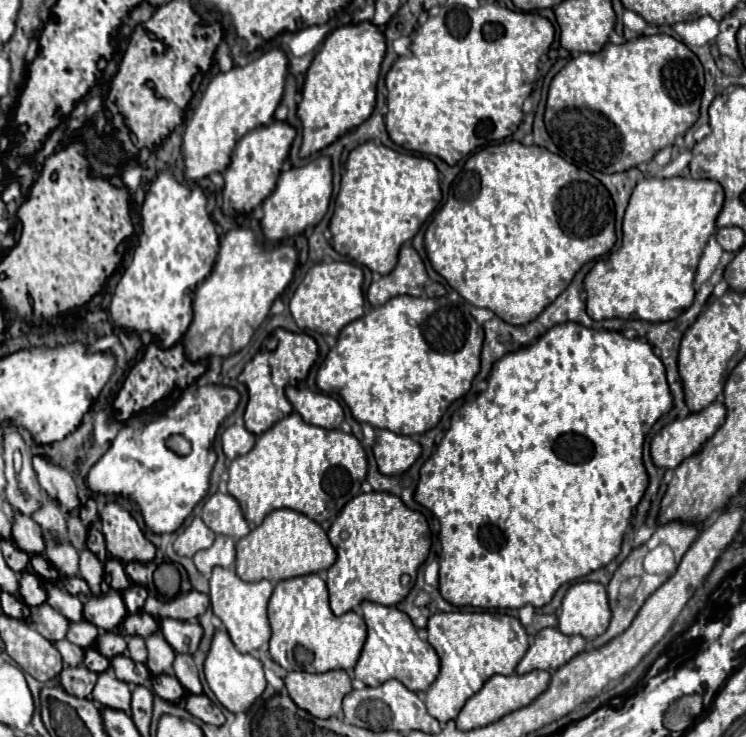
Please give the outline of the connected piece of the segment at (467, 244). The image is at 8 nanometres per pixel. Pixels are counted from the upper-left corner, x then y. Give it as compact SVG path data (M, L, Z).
M504 142L504 144L496 144L496 146L486 146L482 150L478 150L474 156L468 158L468 162L464 164L464 170L456 176L456 180L452 182L450 188L450 196L446 200L446 204L436 212L436 216L432 218L426 236L424 236L424 244L426 244L426 252L428 258L434 266L434 270L438 274L442 274L446 278L446 282L462 296L466 298L470 304L480 306L480 308L488 308L492 310L496 316L500 316L504 322L508 324L528 324L532 322L550 302L554 302L558 298L558 294L562 294L568 284L572 282L574 274L590 260L600 258L602 254L606 254L614 244L616 244L616 218L614 218L614 202L610 198L610 192L606 190L606 186L602 182L598 182L592 174L588 174L586 170L580 170L578 166L566 162L564 158L560 158L558 154L552 154L550 150L542 148L542 146L524 146L520 142Z

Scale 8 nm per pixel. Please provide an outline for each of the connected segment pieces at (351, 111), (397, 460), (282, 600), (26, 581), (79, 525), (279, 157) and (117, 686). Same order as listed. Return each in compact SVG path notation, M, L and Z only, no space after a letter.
M370 20L344 24L328 34L306 72L302 100L298 104L298 118L304 126L300 156L320 152L348 130L360 126L372 114L376 104L376 82L384 54L386 36Z
M376 430L376 432L378 440L372 452L380 472L386 476L398 476L406 472L422 454L422 446L410 436L394 434L390 430Z
M318 574L278 582L268 604L268 618L272 626L270 656L288 672L328 672L336 668L350 670L356 666L366 642L364 618L356 612L334 616L328 606L326 582Z
M24 570L20 574L20 596L28 606L40 606L46 600L42 580L34 570Z
M76 510L68 512L66 524L68 524L68 540L70 540L70 544L72 544L76 550L82 550L82 548L86 546L86 532L88 532L88 526L84 526L84 522L80 522Z
M274 120L268 126L258 126L250 130L244 138L238 140L232 162L224 172L224 192L222 192L222 210L224 214L234 212L252 212L256 206L262 204L262 200L274 190L276 180L282 170L282 162L286 160L292 140L296 136L296 128L288 122Z
M112 668L98 674L98 680L92 690L92 698L108 708L116 708L122 712L130 710L130 688L126 682L116 678Z

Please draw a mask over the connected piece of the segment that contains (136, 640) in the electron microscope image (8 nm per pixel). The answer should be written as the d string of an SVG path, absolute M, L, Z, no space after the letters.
M126 636L126 650L128 650L128 656L134 660L134 662L146 662L146 642L144 638L140 636Z

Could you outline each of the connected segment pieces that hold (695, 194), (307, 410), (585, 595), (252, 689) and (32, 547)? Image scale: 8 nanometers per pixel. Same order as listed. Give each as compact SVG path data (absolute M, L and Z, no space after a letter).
M644 178L636 184L624 214L622 246L588 272L586 310L592 320L624 318L646 322L668 322L678 318L694 302L694 274L708 238L716 232L716 218L724 204L724 188L716 180L694 178Z
M288 386L286 396L292 402L294 410L308 424L314 424L320 428L338 428L344 420L344 410L340 402L328 394L312 392L308 388L298 390L294 386Z
M576 582L568 588L562 614L558 616L562 634L580 634L592 640L608 628L610 606L606 586L598 582Z
M216 630L214 636L212 636L212 644L210 644L210 650L208 650L206 660L204 660L204 676L206 676L206 682L208 682L210 690L218 698L218 702L222 706L226 706L234 714L246 712L250 708L250 704L266 688L266 678L264 678L264 670L262 670L262 662L256 660L250 654L238 652L236 646L232 644L232 640L228 638L226 630Z
M14 510L14 524L12 524L12 538L26 554L44 554L44 540L42 530L32 522L30 516Z

